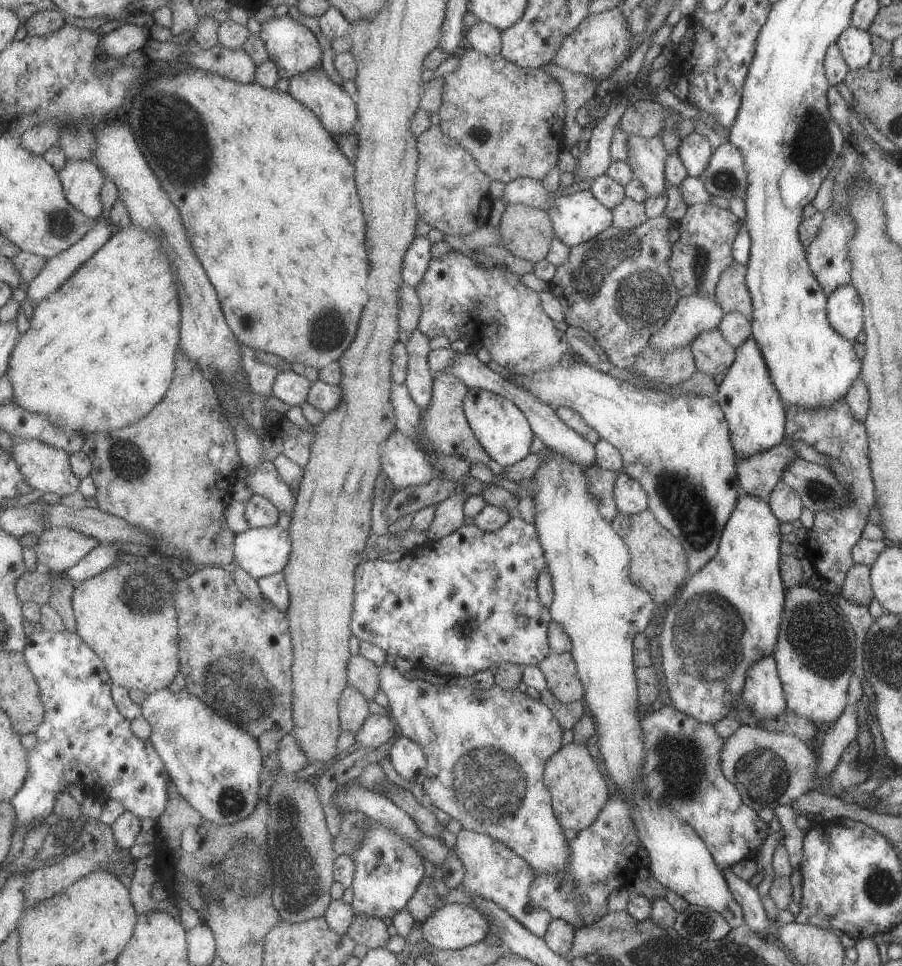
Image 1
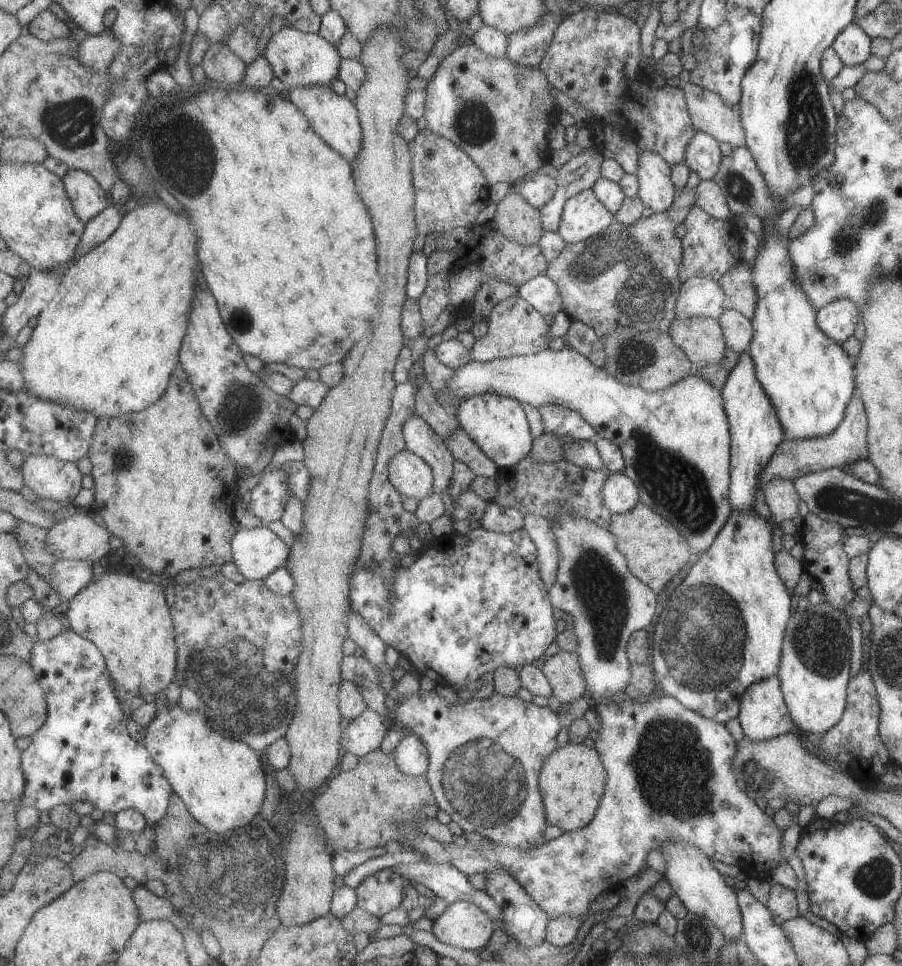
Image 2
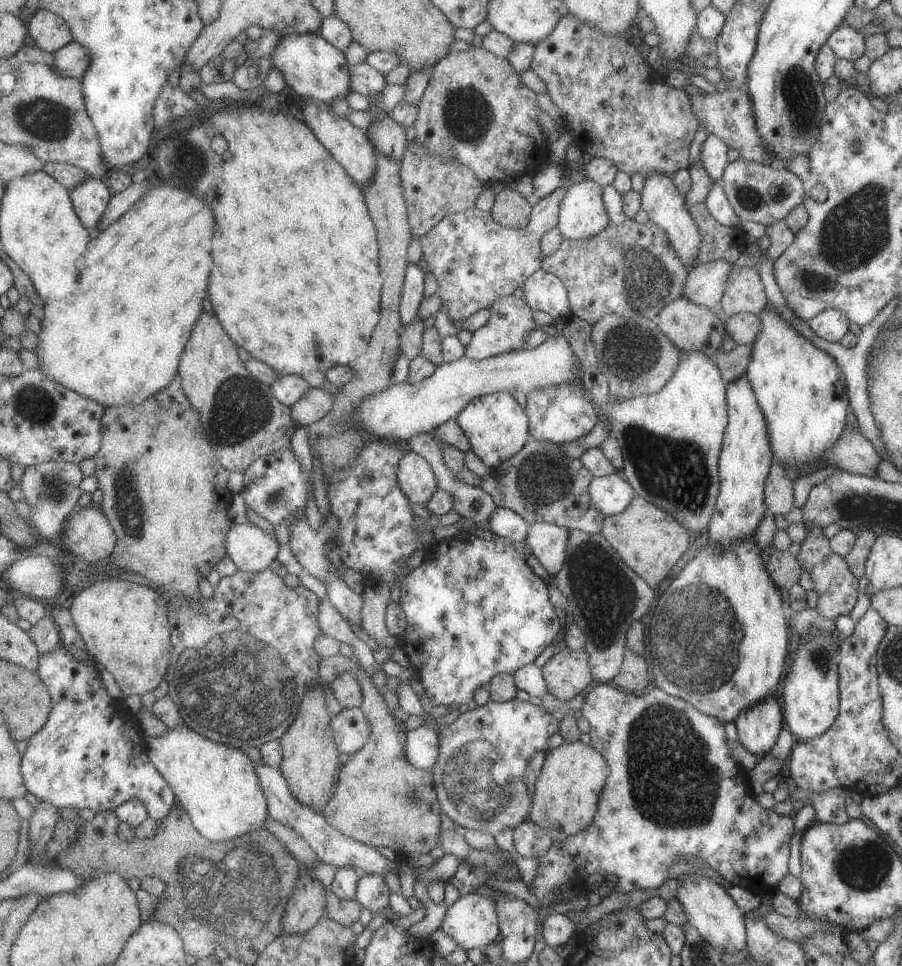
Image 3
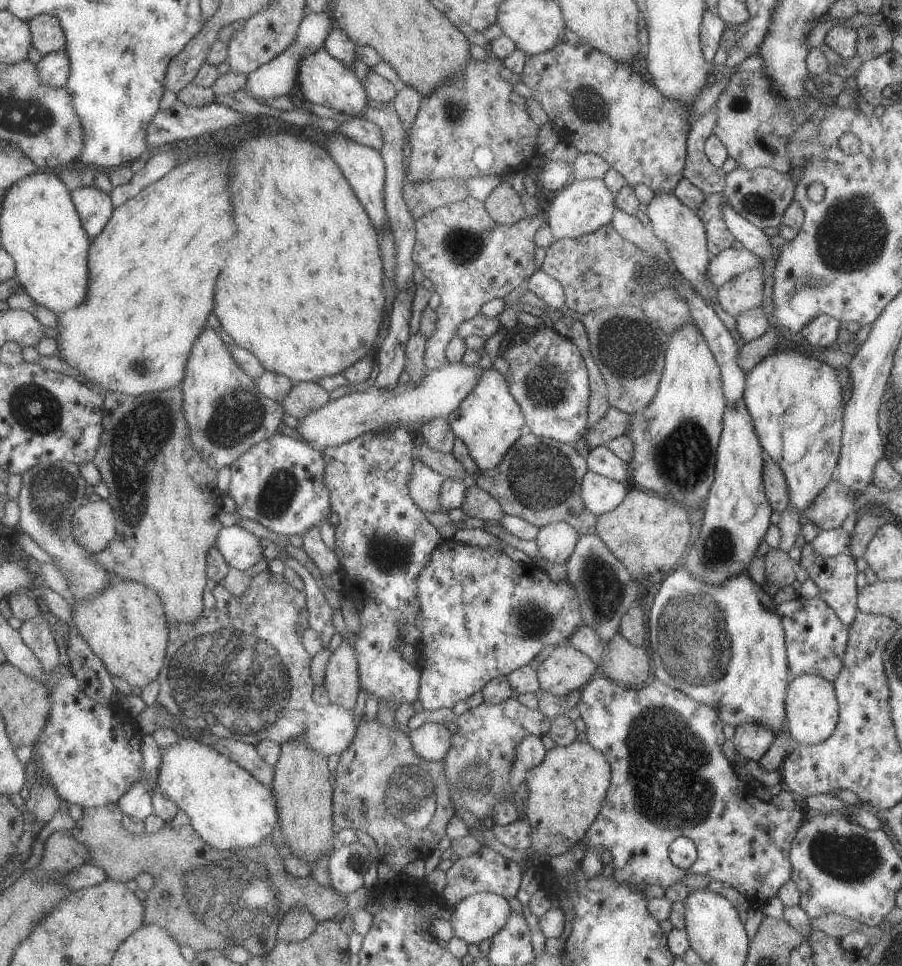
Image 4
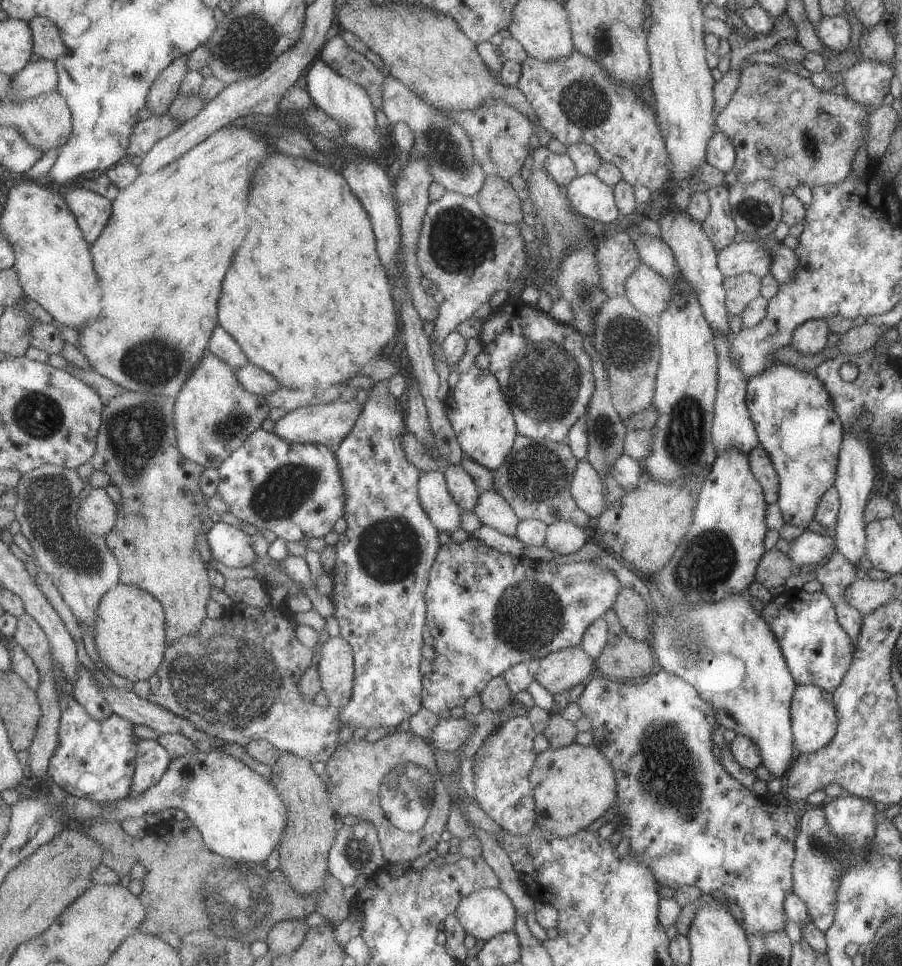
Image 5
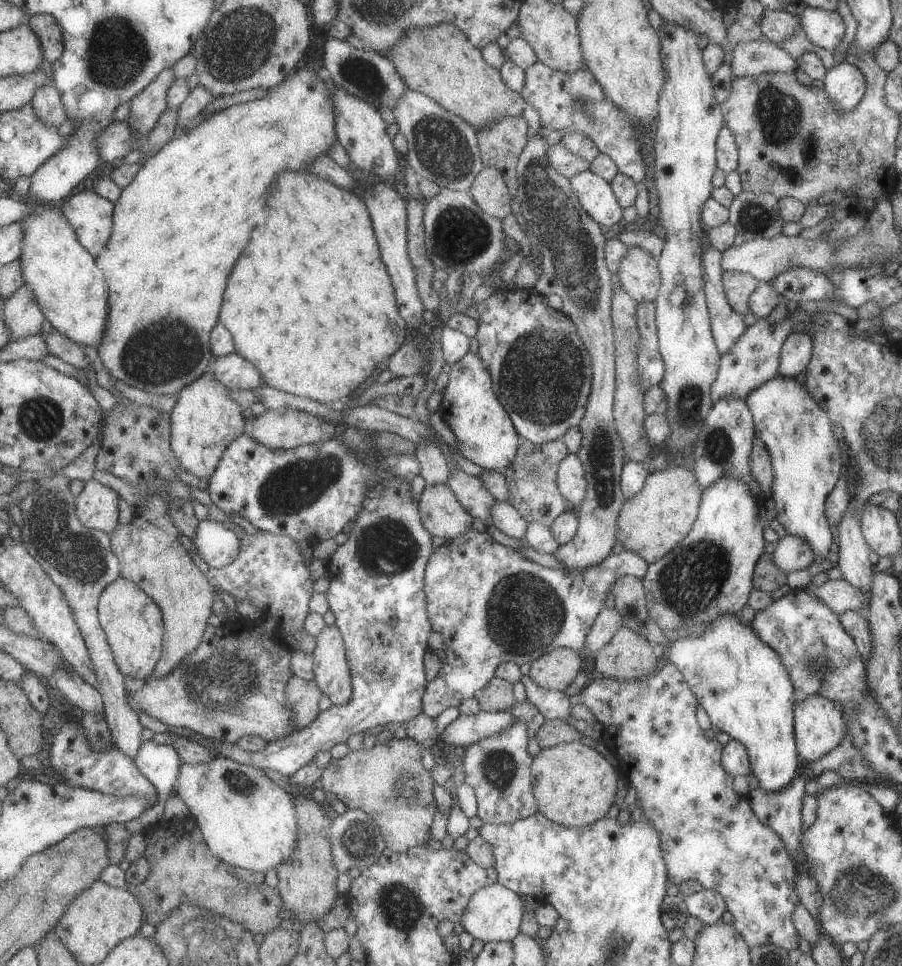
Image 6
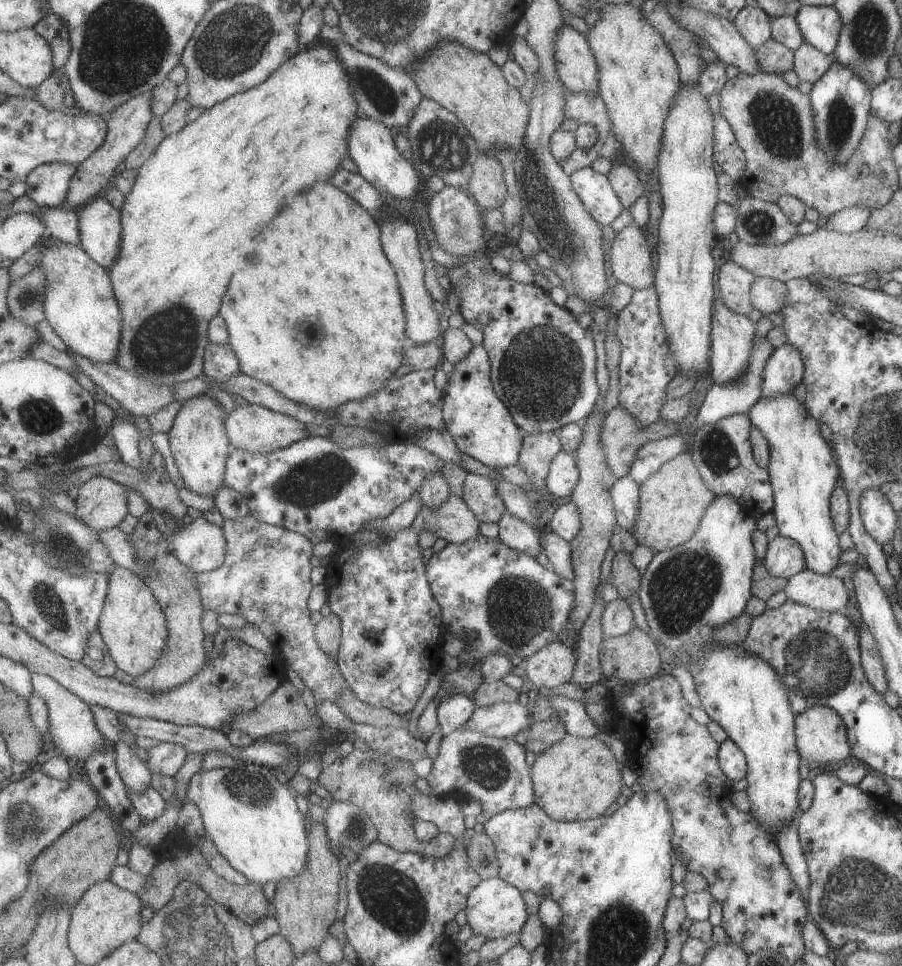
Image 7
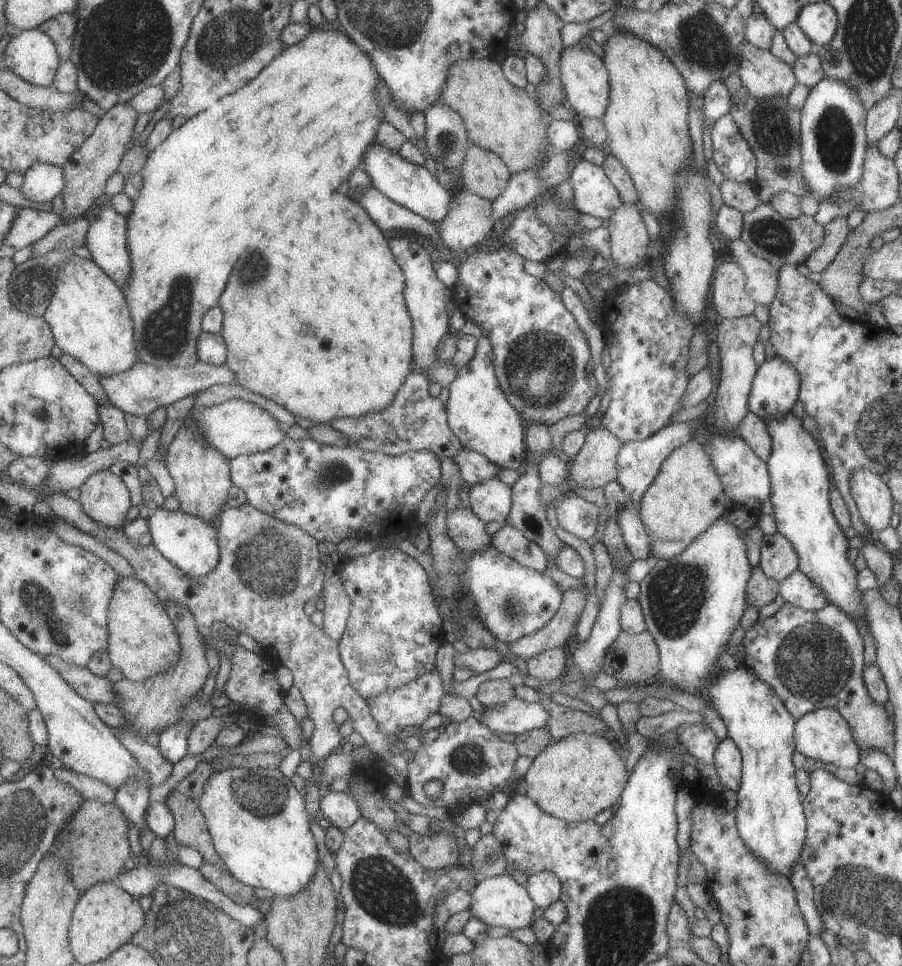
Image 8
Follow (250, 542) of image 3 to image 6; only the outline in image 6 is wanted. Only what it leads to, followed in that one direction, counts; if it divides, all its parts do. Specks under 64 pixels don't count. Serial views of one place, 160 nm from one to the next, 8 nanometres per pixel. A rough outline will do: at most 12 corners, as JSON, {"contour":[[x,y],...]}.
{"contour":[[199,523],[193,545],[209,567],[239,558],[242,538],[227,525]]}

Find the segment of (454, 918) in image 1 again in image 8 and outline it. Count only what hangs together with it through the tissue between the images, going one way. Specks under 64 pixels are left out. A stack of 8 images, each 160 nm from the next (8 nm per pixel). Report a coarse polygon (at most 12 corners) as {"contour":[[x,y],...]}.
{"contour":[[511,875],[481,878],[470,916],[510,931],[532,924],[536,906]]}

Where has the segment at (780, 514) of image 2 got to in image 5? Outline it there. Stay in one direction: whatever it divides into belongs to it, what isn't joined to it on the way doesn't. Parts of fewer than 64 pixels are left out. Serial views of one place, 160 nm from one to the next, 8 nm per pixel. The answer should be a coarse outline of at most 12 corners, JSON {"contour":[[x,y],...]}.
{"contour":[[759,444],[748,455],[766,504],[776,504],[778,474]]}

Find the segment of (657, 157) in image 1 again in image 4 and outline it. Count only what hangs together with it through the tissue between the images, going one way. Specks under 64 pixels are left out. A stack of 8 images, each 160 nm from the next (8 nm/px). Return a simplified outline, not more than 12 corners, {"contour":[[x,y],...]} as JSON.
{"contour":[[671,191],[646,204],[674,270],[716,298],[701,220]]}

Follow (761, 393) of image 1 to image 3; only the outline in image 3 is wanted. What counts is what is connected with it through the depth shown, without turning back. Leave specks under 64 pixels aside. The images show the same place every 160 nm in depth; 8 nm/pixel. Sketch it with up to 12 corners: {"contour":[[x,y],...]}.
{"contour":[[745,374],[726,385],[719,492],[706,528],[726,547],[767,512],[775,461]]}

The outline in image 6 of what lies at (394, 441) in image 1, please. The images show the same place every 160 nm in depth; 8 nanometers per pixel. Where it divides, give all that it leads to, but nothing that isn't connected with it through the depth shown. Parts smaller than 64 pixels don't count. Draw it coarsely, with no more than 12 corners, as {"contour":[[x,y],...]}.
{"contour":[[446,483],[425,485],[418,500],[433,536],[454,539],[472,515]]}

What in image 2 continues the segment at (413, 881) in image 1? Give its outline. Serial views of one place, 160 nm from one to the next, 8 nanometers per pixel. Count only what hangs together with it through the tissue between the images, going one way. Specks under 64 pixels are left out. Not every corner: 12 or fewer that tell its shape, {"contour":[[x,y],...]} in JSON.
{"contour":[[391,867],[356,888],[358,906],[377,918],[402,907],[412,882]]}

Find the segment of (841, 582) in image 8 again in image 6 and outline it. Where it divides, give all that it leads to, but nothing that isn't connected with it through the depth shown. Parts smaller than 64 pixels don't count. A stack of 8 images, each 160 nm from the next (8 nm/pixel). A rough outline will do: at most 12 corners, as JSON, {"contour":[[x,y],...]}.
{"contour":[[793,377],[747,393],[776,520],[816,556],[846,469],[833,423]]}

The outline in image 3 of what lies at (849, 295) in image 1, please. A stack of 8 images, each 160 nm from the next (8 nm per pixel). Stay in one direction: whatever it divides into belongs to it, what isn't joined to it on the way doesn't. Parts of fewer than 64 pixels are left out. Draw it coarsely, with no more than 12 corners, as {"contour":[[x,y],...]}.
{"contour":[[825,309],[806,321],[820,338],[838,343],[849,326],[844,312]]}

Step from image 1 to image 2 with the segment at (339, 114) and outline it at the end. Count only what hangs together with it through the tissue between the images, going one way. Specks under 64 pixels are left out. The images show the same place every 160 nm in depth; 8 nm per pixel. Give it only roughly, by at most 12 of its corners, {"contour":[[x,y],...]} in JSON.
{"contour":[[331,86],[289,99],[351,164],[364,146],[357,106]]}

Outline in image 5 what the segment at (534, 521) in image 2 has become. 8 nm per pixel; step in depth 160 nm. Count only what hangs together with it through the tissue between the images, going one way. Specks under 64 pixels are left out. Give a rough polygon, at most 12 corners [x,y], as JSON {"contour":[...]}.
{"contour":[[569,521],[546,525],[544,547],[555,555],[577,552],[583,529]]}

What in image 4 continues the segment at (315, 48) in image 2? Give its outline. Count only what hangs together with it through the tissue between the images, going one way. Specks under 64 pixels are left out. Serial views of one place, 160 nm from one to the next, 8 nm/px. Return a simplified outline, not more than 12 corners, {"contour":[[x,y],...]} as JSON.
{"contour":[[326,47],[301,59],[308,101],[362,116],[362,80]]}

